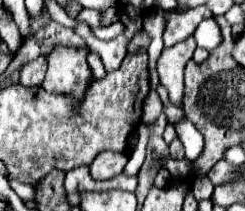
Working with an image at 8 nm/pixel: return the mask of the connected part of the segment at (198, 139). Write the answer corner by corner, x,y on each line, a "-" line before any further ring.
181,120
179,124
175,124
175,130
177,130
179,140
183,142
183,146
185,146
187,150
197,148
197,158
199,158
199,154
201,154
203,146
205,146
203,134
201,134
201,132
197,132
197,130
195,130
195,126
193,126
193,124
189,124
189,120

